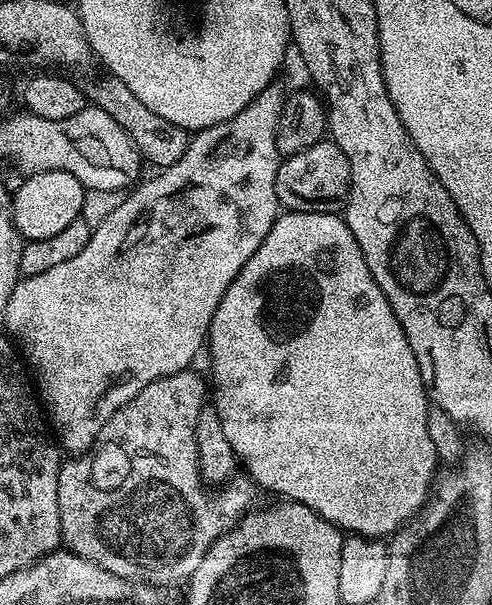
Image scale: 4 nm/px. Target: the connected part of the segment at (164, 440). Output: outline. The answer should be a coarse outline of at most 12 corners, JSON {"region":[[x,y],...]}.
{"region":[[207,381],[147,383],[57,476],[62,542],[188,582],[258,504],[202,480]]}

